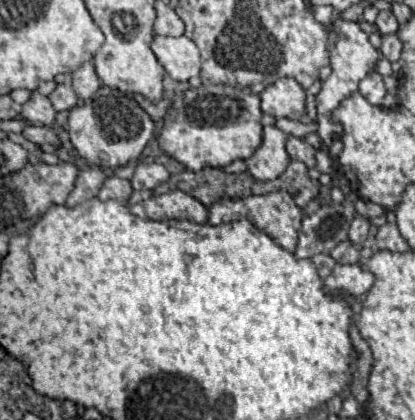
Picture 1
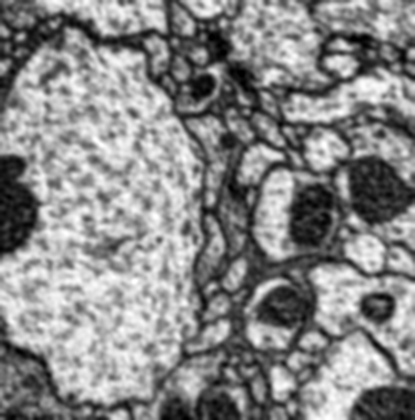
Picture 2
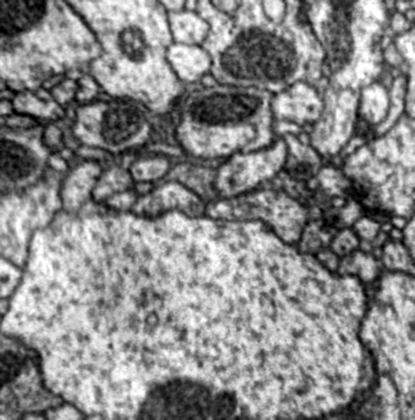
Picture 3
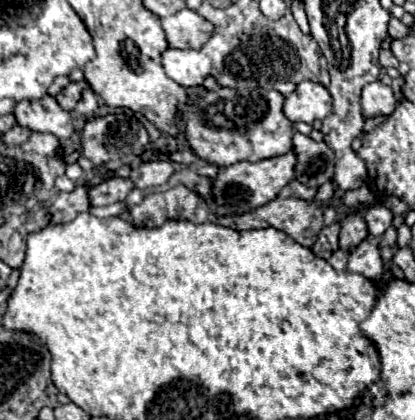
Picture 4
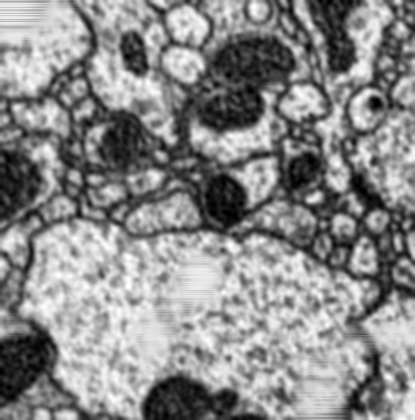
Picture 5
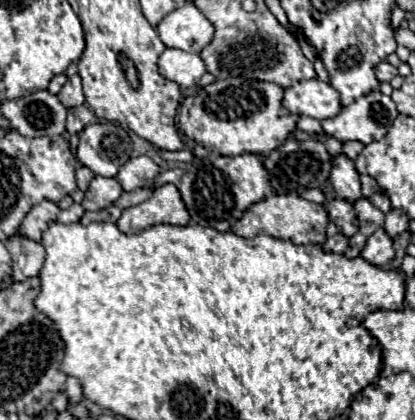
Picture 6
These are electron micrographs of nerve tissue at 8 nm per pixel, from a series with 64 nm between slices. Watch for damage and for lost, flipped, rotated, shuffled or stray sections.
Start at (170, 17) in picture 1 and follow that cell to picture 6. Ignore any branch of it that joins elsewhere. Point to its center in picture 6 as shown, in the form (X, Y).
(182, 29)

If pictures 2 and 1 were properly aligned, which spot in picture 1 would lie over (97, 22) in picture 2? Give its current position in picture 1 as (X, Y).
(375, 335)

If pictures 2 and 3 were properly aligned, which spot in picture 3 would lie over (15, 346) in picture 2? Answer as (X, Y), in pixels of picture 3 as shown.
(39, 383)

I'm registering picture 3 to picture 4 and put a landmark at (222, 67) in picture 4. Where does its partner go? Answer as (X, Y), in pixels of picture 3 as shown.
(222, 66)

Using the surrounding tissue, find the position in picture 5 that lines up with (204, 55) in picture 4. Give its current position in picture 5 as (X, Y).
(198, 51)

